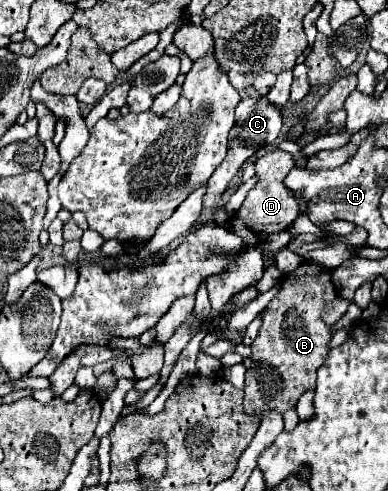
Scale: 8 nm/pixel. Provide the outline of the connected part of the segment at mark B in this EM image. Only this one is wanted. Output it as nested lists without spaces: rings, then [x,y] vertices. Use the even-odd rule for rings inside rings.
[[[302,263],[296,271],[282,279],[282,289],[266,307],[262,329],[252,343],[252,367],[246,371],[244,387],[244,409],[250,415],[264,417],[268,411],[284,413],[296,407],[296,401],[302,393],[306,393],[308,389],[316,389],[316,371],[324,363],[330,349],[328,343],[332,339],[330,327],[324,327],[322,311],[332,299],[336,299],[336,287],[332,287],[332,273],[316,263]]]

